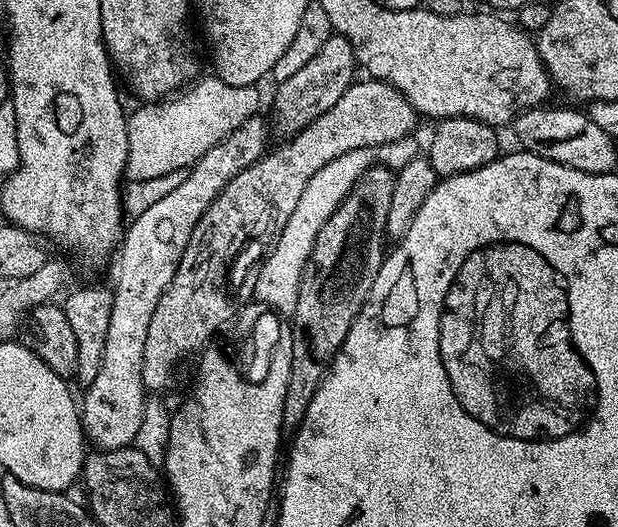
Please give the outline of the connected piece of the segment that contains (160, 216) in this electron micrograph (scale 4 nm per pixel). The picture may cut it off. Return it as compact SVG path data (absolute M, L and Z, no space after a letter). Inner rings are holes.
M256 115L241 123L227 138L213 146L207 154L200 158L191 168L187 176L180 180L179 186L164 195L153 207L141 211L126 226L122 242L117 250L119 257L119 274L113 284L113 311L109 315L109 331L105 335L105 355L101 355L101 371L97 371L97 379L86 386L87 393L81 397L81 420L83 431L88 442L96 450L107 450L134 446L135 436L141 428L143 408L149 400L143 388L143 360L145 359L145 338L149 332L149 323L153 319L153 311L157 311L157 303L161 303L161 295L165 295L165 287L173 283L175 266L178 265L189 239L193 235L193 227L205 215L205 211L217 199L217 195L247 165L260 160L268 152L267 129L263 126L262 116Z

